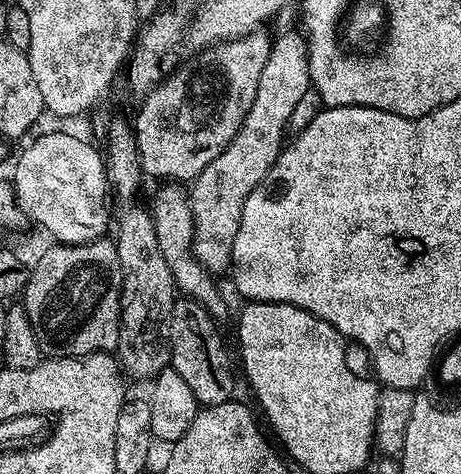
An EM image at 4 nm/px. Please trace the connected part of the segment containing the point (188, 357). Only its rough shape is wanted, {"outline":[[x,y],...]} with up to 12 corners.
{"outline":[[179,297],[170,366],[203,407],[233,399],[219,323]]}

